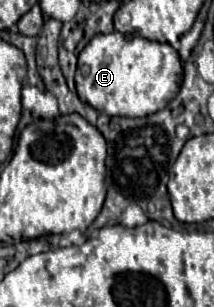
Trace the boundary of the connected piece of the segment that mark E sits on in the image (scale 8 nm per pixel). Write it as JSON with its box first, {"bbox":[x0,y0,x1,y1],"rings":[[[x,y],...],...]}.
{"bbox":[76,31,182,117],"rings":[[[118,31],[108,35],[100,33],[84,47],[84,51],[78,57],[78,71],[76,71],[78,97],[106,115],[144,117],[154,111],[160,111],[176,97],[180,83],[182,83],[182,63],[180,63],[180,55],[172,49],[172,45],[154,43],[138,35],[122,35]]]}

